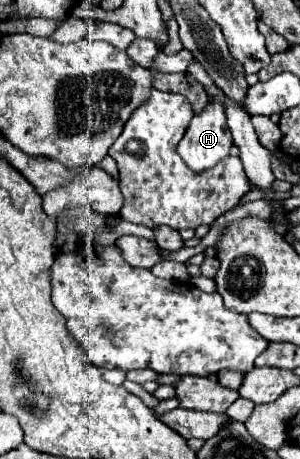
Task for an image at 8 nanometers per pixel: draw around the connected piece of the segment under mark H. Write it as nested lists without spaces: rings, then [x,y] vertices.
[[[209,99],[205,109],[193,115],[177,153],[189,169],[201,173],[229,155],[233,139],[225,123],[225,107],[219,99]]]

